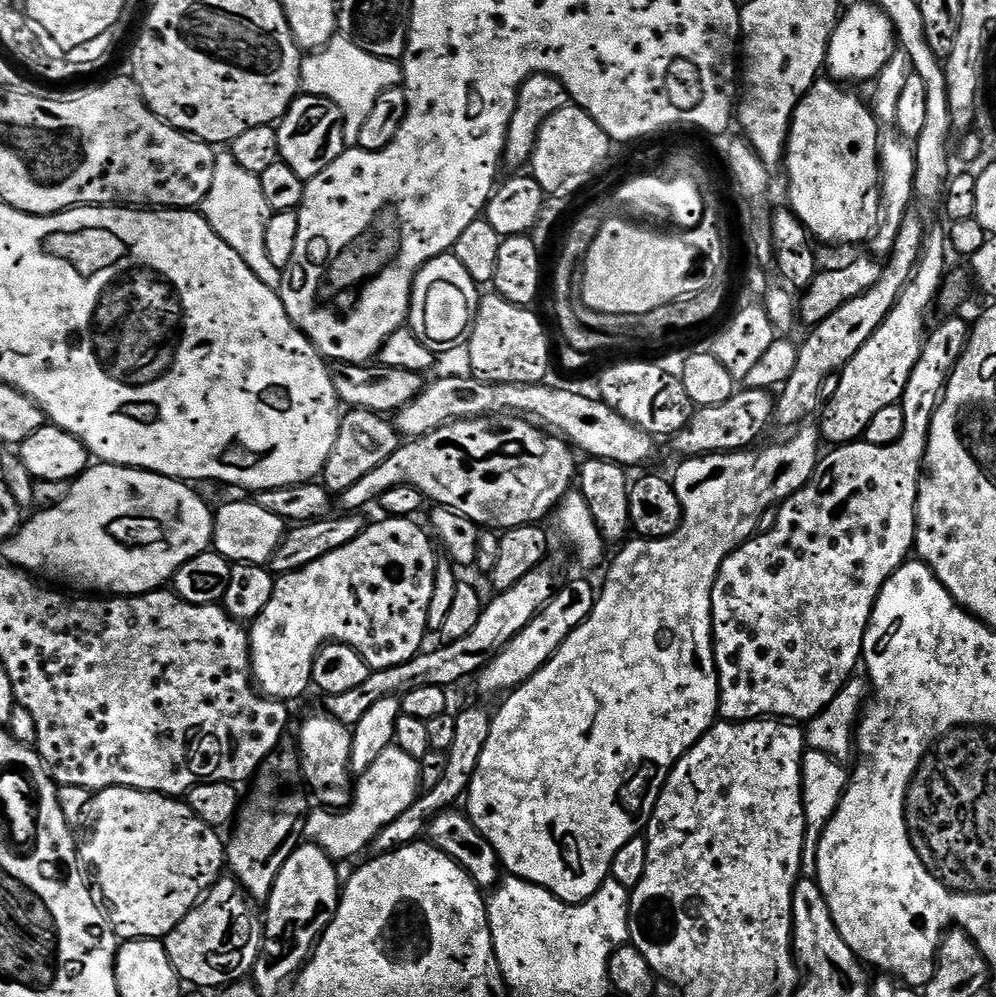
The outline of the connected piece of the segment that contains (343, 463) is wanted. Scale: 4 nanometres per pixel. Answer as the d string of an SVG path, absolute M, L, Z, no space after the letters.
M353 408L343 413L338 430L338 439L334 442L334 450L330 450L330 458L326 458L326 466L322 473L322 483L329 493L339 494L350 490L354 482L358 482L370 470L382 466L394 450L398 450L402 437L396 425L387 415L371 412L366 408Z

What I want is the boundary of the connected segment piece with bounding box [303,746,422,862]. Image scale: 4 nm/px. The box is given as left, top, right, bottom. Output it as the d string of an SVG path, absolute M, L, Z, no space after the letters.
M390 747L378 754L378 759L370 770L359 773L354 784L352 803L343 810L329 810L316 806L304 817L303 839L309 844L317 844L324 853L337 862L348 860L367 849L383 828L398 814L410 810L412 803L422 794L420 783L420 762L410 758L406 750Z

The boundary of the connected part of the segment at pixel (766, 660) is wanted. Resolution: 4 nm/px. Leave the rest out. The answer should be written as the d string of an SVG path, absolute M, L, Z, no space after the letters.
M952 314L944 320L936 329L927 333L924 349L910 374L910 382L906 384L903 405L906 414L906 430L902 432L902 438L890 446L874 446L863 442L841 444L833 447L832 452L825 451L820 457L820 463L816 465L814 474L802 490L798 490L789 500L779 505L780 513L774 530L760 532L755 538L747 540L741 548L736 548L722 562L718 570L718 578L714 582L714 594L712 595L712 649L716 655L716 669L718 670L718 682L720 683L720 710L719 719L724 722L743 722L746 720L763 720L765 718L779 718L789 722L807 722L813 720L818 713L828 708L830 702L834 702L837 694L844 689L844 683L853 679L852 672L861 663L864 654L864 639L868 623L872 617L872 611L880 597L882 586L892 577L894 570L903 566L905 560L913 555L916 542L916 499L922 479L924 468L924 455L928 449L930 438L930 422L934 418L934 410L944 397L944 387L948 384L950 374L954 366L962 358L962 354L968 345L970 335L969 321L959 320L959 315Z

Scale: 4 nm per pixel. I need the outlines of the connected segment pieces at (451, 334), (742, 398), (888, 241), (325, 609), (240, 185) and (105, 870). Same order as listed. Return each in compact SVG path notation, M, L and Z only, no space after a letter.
M455 254L439 256L426 262L414 278L407 323L423 344L430 346L433 352L443 354L467 341L476 321L481 295L481 289Z
M741 387L719 406L696 408L690 422L686 422L686 426L682 426L682 430L678 430L675 436L671 437L670 444L680 458L706 456L713 452L748 450L757 443L755 440L767 430L768 423L771 425L773 420L773 393L766 388Z
M897 50L890 58L890 62L881 70L874 80L876 86L876 104L874 111L876 121L880 124L880 190L882 193L882 216L889 224L877 228L874 237L876 244L875 255L880 258L887 257L896 244L898 228L905 216L909 215L916 191L914 190L914 174L916 173L916 149L909 137L902 135L895 124L898 118L898 98L906 86L906 78L913 76L912 63L903 50Z
M380 518L377 524L374 524L374 522L369 523L367 528L364 529L364 532L358 534L352 542L348 542L340 549L330 550L324 557L310 562L304 568L276 576L274 594L270 594L270 602L266 602L266 610L262 610L262 614L251 621L248 634L248 645L250 646L250 654L252 655L252 678L255 687L263 695L285 702L293 702L292 700L298 699L307 688L311 689L313 687L312 659L320 653L320 649L324 645L333 642L345 644L354 650L358 650L358 654L362 654L362 658L367 662L369 669L372 670L405 664L406 662L410 662L410 658L420 655L422 649L425 647L424 635L429 635L430 632L428 611L430 610L430 598L434 598L434 574L436 573L436 561L438 559L436 550L438 551L438 548L434 543L433 537L427 531L424 533L415 524L416 522L412 518Z
M224 150L217 155L214 162L214 183L210 185L210 194L206 194L204 201L198 206L201 216L210 222L210 230L230 246L230 250L238 253L238 258L266 282L266 286L279 289L284 273L278 266L274 266L270 254L266 254L266 226L272 215L270 206L266 206L266 198L262 195L260 177L250 174L243 166L234 162L231 151Z
M103 788L92 797L90 820L91 816L92 829L79 845L78 855L90 876L92 871L91 879L106 909L108 924L121 941L163 940L169 936L225 871L226 844L220 841L221 833L202 822L183 799L133 788Z

